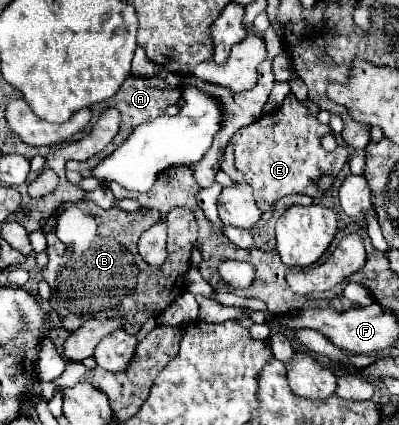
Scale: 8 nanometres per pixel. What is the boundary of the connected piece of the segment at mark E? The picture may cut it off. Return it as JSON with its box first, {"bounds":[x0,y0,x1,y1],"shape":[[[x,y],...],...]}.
{"bounds":[221,92,349,212],"shape":[[[289,92],[281,108],[261,116],[257,122],[233,134],[227,144],[221,170],[227,172],[233,182],[247,182],[253,188],[255,202],[263,212],[271,202],[277,202],[289,194],[307,194],[317,198],[321,192],[315,192],[315,182],[323,174],[337,176],[349,160],[347,146],[339,146],[333,152],[327,152],[321,146],[321,136],[329,132],[331,128],[319,124],[309,108]]]}

